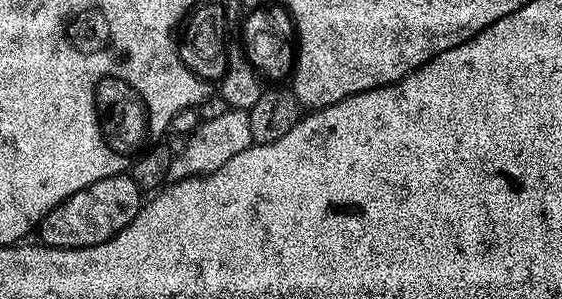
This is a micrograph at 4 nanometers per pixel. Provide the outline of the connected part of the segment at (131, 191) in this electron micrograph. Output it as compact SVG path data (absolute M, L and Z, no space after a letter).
M125 173L108 176L104 180L96 180L96 184L88 184L88 188L80 188L68 200L64 200L48 216L44 216L36 231L41 245L55 246L65 250L75 250L85 246L99 246L108 241L116 232L120 232L142 210L144 205L143 191Z

